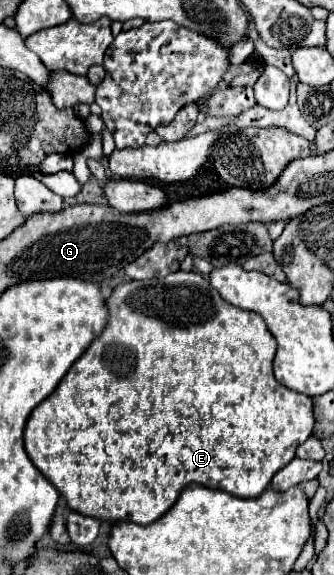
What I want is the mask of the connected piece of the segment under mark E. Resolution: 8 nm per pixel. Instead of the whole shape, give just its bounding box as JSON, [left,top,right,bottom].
[25,271,315,525]

